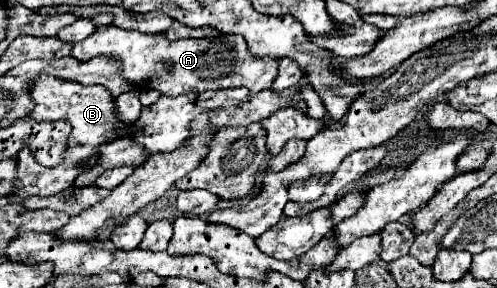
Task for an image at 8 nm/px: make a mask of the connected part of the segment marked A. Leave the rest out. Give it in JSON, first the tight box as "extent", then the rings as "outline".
{"extent":[71,25,277,97],"outline":[[[115,25],[97,27],[91,37],[73,45],[71,55],[89,61],[97,55],[109,55],[123,63],[123,77],[141,89],[157,89],[167,97],[189,91],[209,91],[221,87],[247,87],[251,93],[269,89],[277,77],[277,59],[253,57],[239,35],[221,35],[215,39],[177,39],[169,41],[161,33],[123,31]]]}

